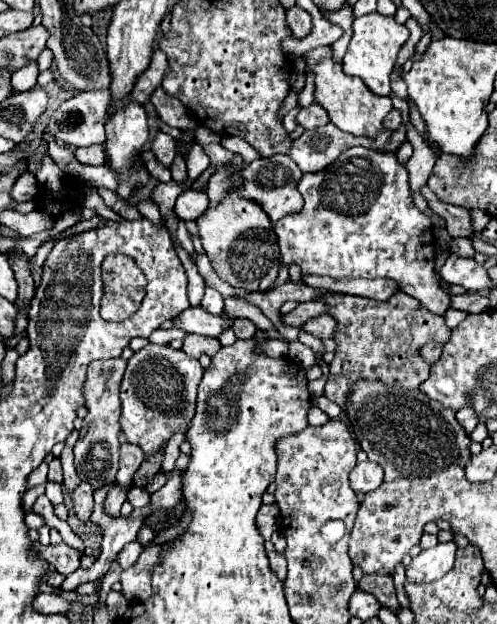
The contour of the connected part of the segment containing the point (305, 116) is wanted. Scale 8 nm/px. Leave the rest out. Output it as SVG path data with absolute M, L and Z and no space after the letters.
M312 103L310 107L300 109L300 113L296 115L296 123L302 125L304 129L320 127L320 125L328 123L328 115L326 115L326 111L322 111L322 107L318 103Z

